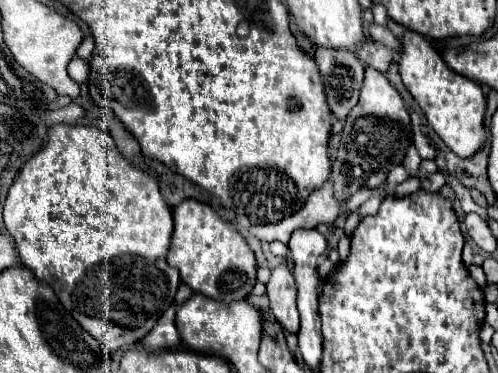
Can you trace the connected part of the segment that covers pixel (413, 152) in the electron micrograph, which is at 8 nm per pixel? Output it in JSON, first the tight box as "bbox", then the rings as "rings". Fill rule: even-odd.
{"bbox":[403,146,421,176],"rings":[[[411,146],[411,148],[407,150],[405,158],[403,158],[403,166],[405,166],[405,170],[407,170],[411,176],[415,176],[417,170],[419,170],[419,164],[421,164],[421,156],[419,156],[417,148]]]}

